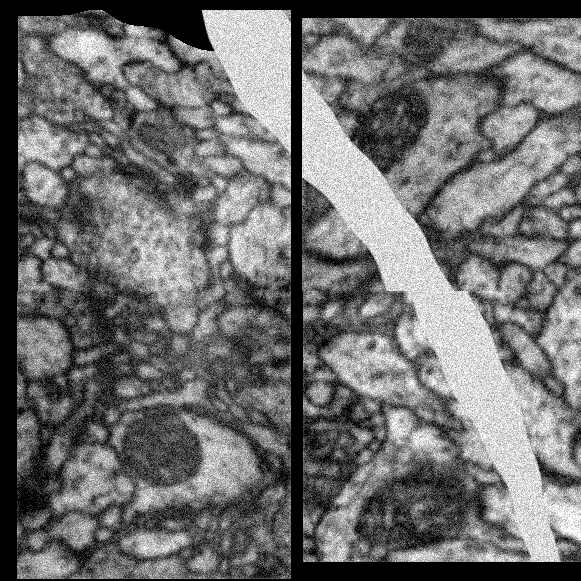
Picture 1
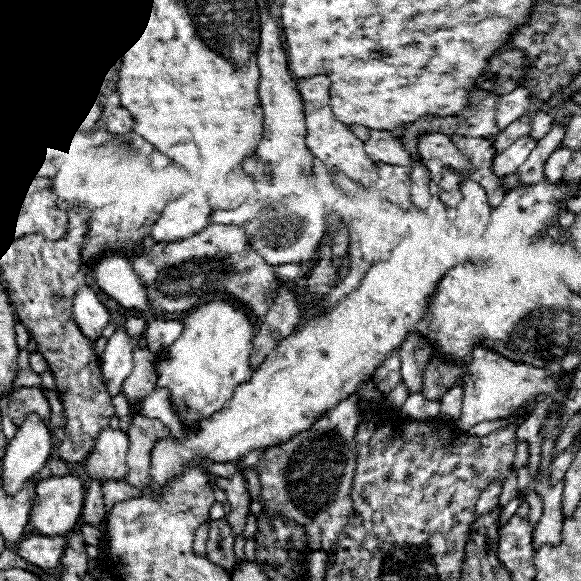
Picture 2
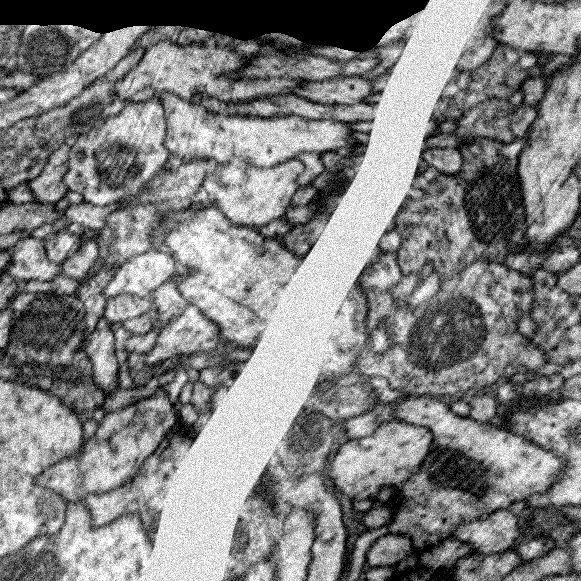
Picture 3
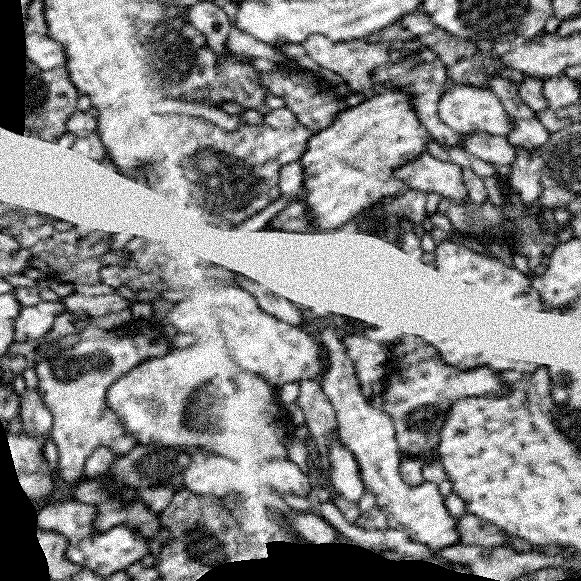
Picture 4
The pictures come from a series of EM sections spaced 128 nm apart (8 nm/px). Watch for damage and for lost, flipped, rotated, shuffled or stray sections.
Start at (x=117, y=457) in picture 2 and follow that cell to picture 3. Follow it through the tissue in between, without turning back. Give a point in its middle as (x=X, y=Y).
(x=495, y=533)

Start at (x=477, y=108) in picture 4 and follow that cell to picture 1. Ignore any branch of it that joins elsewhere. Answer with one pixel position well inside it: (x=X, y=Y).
(x=479, y=282)

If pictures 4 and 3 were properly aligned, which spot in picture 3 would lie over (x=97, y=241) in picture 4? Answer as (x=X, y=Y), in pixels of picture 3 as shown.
(x=555, y=315)

